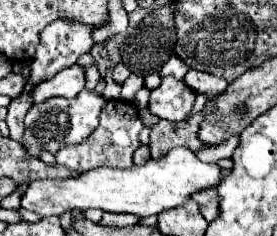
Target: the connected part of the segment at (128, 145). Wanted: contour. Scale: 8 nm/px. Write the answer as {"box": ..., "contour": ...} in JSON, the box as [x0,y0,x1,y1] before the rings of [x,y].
{"box":[55,100,143,172],"contour":[[[109,100],[107,106],[101,112],[101,124],[97,130],[87,136],[81,144],[73,146],[63,146],[57,154],[55,160],[57,164],[63,164],[71,170],[87,172],[99,166],[111,166],[111,168],[131,168],[133,166],[133,152],[139,148],[139,132],[143,124],[137,116],[137,108],[131,102],[121,102],[121,100]]]}

